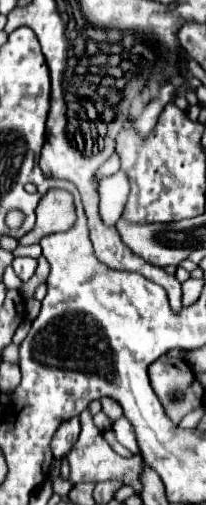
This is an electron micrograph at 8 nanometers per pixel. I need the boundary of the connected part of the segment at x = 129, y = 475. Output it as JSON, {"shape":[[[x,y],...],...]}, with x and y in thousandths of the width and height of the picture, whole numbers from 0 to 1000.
{"shape":[[[413,810],[393,822],[393,861],[374,869],[374,877],[354,881],[354,889],[325,897],[325,913],[335,913],[335,925],[345,925],[345,937],[335,937],[335,952],[354,960],[393,956],[393,952],[451,952],[451,956],[481,956],[481,952],[519,952],[519,949],[568,949],[568,952],[597,952],[607,960],[636,960],[665,968],[684,968],[684,956],[675,956],[675,937],[684,937],[684,905],[655,901],[636,909],[607,909],[587,901],[568,901],[529,877],[500,869],[500,857],[461,846],[451,838],[451,822],[432,818],[432,810]]]}

